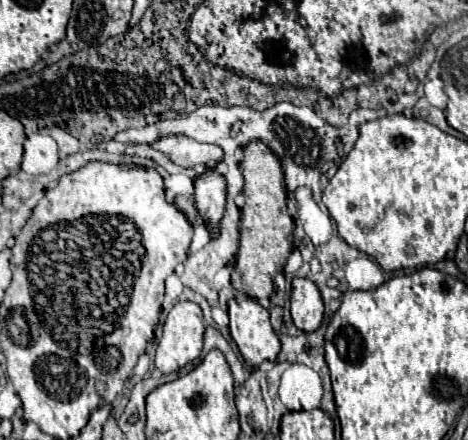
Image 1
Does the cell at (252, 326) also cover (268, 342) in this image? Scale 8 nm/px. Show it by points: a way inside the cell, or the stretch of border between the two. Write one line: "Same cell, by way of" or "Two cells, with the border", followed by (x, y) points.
Same cell, by way of (257, 336)

